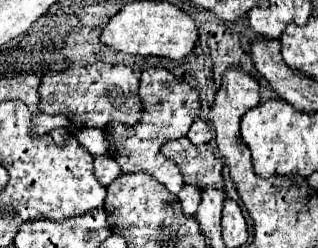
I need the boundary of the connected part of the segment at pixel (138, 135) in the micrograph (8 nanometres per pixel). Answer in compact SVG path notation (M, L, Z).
M148 67L140 75L140 91L138 97L144 105L142 119L128 127L122 123L110 123L104 129L104 137L110 141L110 155L114 161L120 165L122 173L134 173L142 171L152 175L156 181L166 185L170 193L178 193L184 185L180 167L176 167L174 161L166 159L160 151L160 147L170 141L170 139L180 139L186 137L190 125L194 119L200 115L200 97L194 87L190 87L184 79L174 77L168 69L158 69L158 67Z

